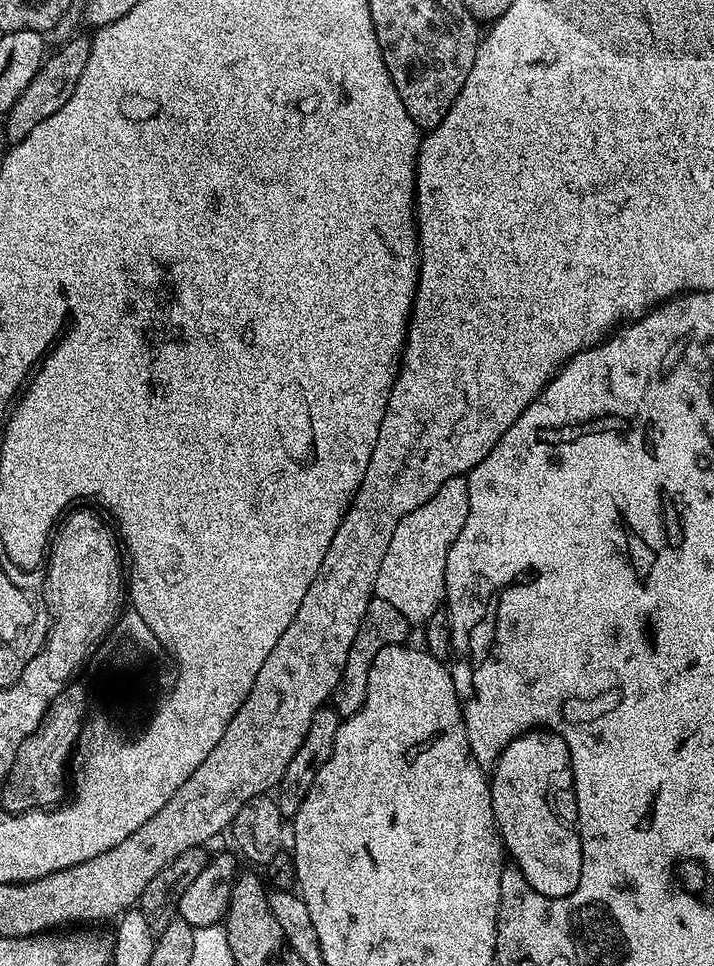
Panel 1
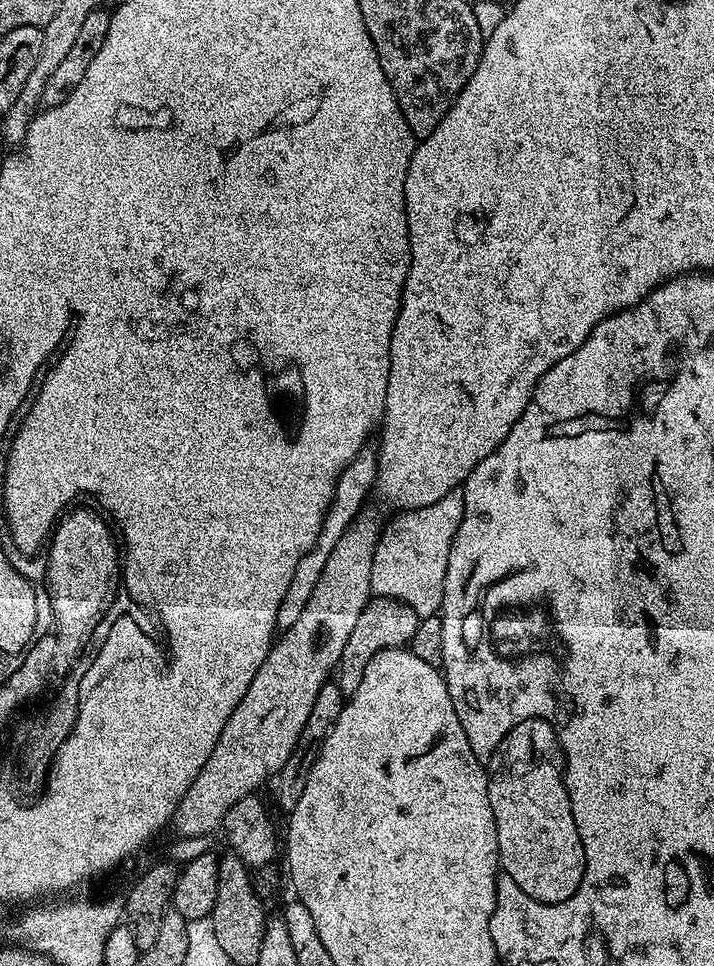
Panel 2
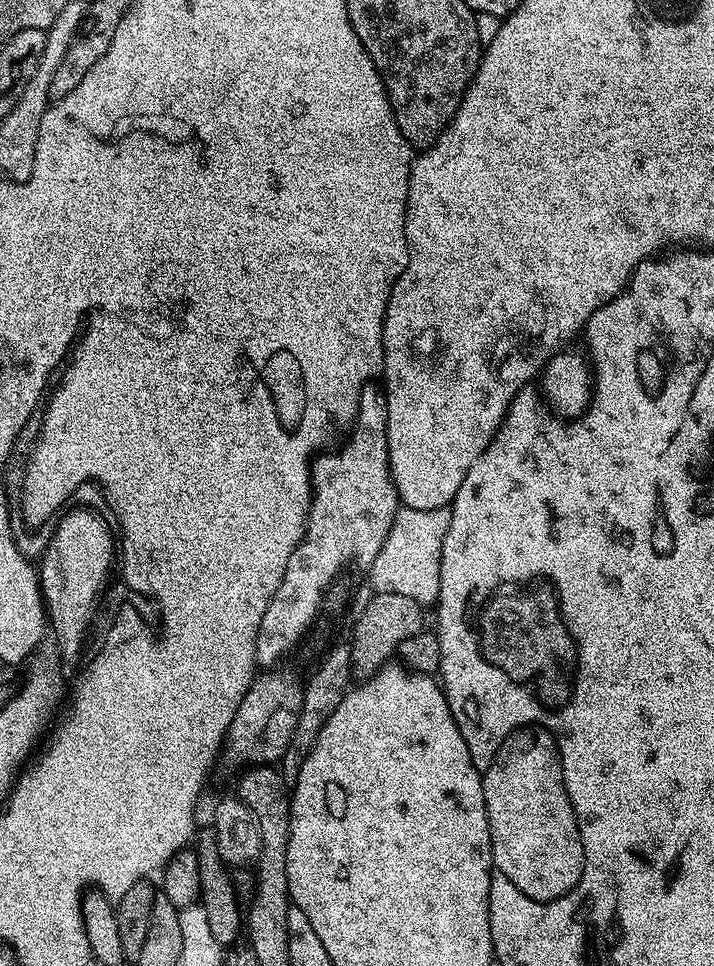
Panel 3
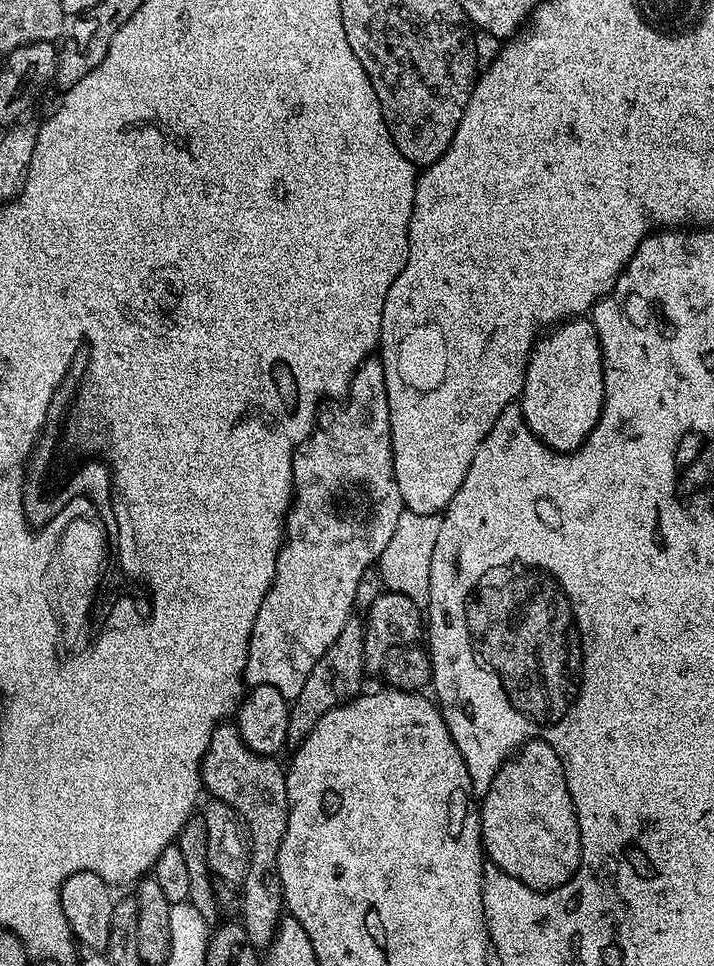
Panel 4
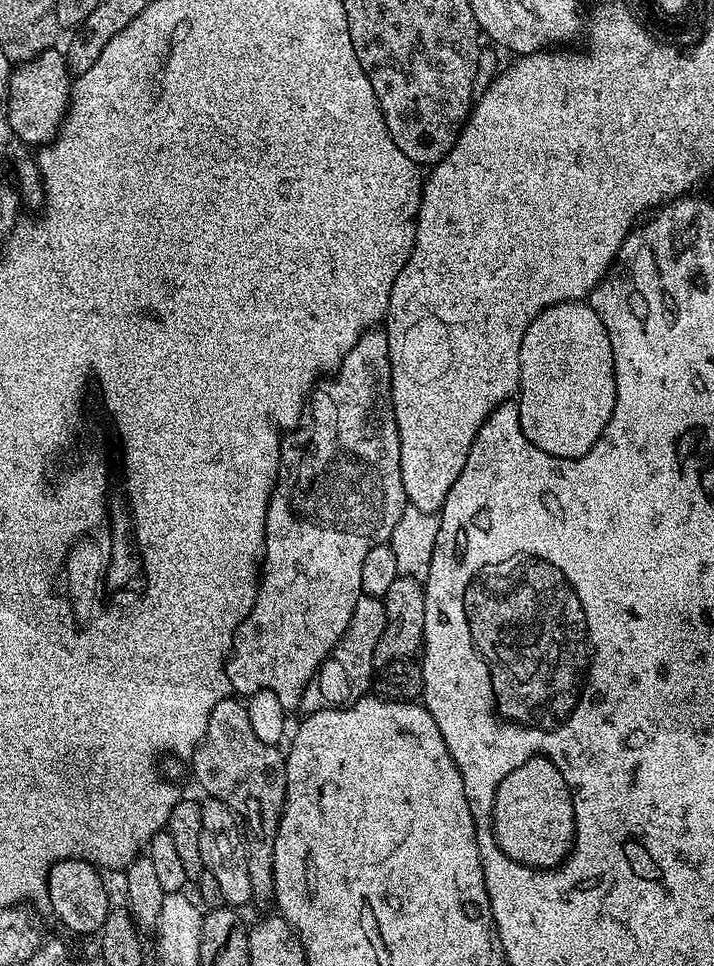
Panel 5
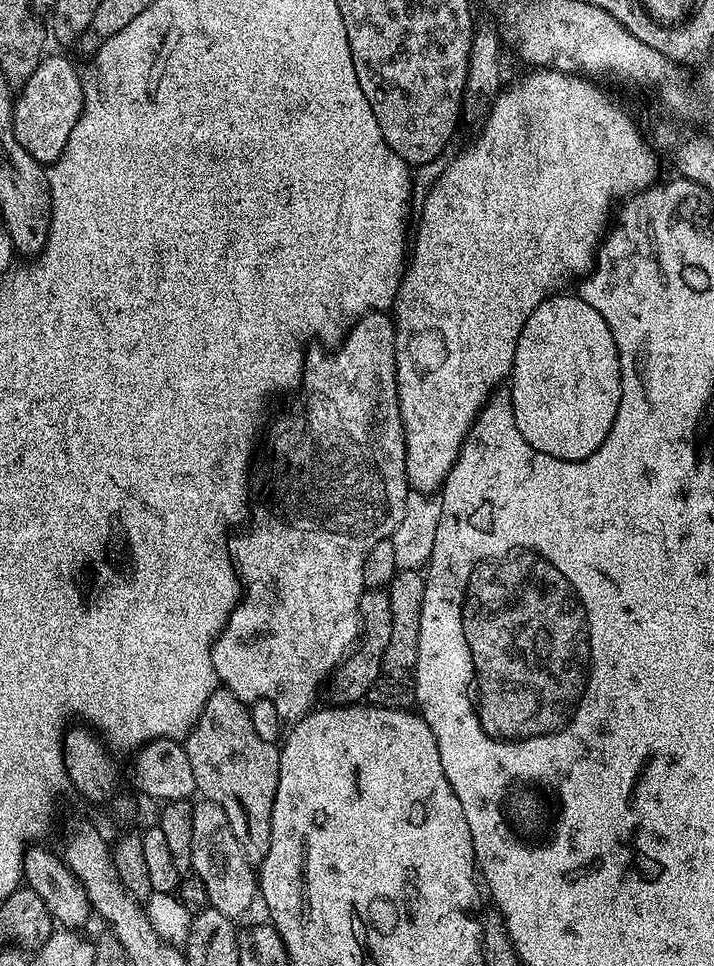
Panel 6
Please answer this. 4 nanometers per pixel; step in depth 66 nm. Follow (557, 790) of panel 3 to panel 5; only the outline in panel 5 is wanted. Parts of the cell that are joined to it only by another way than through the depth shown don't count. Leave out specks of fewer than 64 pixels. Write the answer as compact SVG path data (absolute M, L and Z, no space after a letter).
M543 754L529 755L496 787L494 806L492 807L492 833L496 836L496 845L514 862L525 864L528 868L558 868L568 859L572 850L572 842L576 838L576 819L572 795L566 786L566 778L554 766L554 762Z

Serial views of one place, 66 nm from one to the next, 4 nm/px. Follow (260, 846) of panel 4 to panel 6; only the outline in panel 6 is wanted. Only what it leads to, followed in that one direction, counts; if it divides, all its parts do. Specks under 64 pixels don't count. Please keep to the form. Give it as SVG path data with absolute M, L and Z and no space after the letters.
M220 686L206 698L206 706L196 717L196 724L183 741L186 754L190 758L190 770L194 770L196 792L203 799L214 802L226 810L226 818L238 838L238 846L246 854L248 863L258 866L270 850L270 822L274 810L274 794L278 790L278 770L280 769L280 748L266 742L254 730L249 705L239 700L229 688Z

